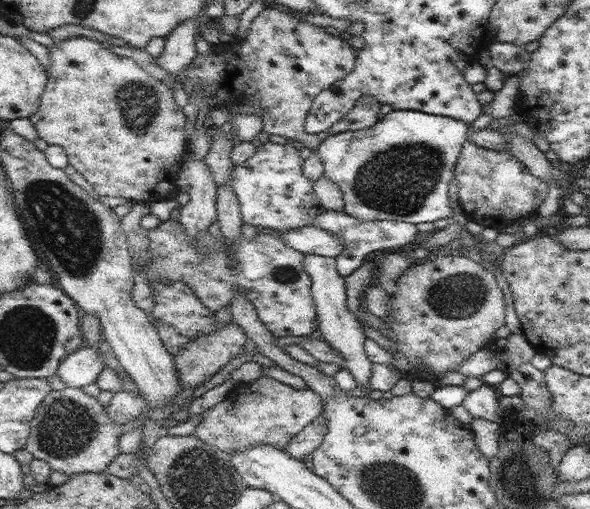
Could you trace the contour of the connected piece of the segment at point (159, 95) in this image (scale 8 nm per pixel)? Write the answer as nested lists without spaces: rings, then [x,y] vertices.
[[[85,36],[57,42],[57,46],[49,48],[49,54],[51,84],[43,94],[39,112],[31,116],[41,140],[45,140],[49,146],[61,146],[69,154],[71,166],[75,166],[75,170],[79,170],[79,174],[89,182],[95,196],[127,198],[147,204],[173,198],[179,190],[177,170],[187,162],[187,140],[183,128],[185,116],[173,102],[169,82],[151,78],[147,70],[143,70],[133,58],[117,56],[109,46]]]

